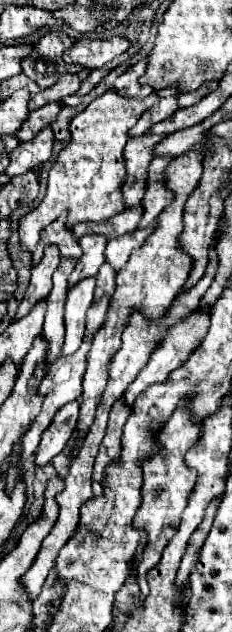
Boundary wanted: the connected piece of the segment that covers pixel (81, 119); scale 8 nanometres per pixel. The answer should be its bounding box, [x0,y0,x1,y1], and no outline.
[19,93,159,249]

